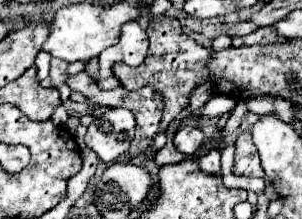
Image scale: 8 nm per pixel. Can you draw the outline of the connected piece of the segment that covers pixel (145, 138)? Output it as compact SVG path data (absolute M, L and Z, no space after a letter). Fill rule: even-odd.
M82 71L82 73L78 73L78 75L70 75L70 77L66 79L66 85L68 85L72 91L78 91L78 93L82 93L86 99L93 101L96 107L95 109L121 107L130 109L130 111L134 113L134 117L136 117L136 137L134 137L132 147L130 147L130 155L132 155L132 157L144 153L144 151L150 147L150 141L152 141L150 137L156 135L158 125L160 125L160 119L162 119L162 109L164 109L162 95L156 93L152 87L142 87L142 89L138 89L138 91L128 91L128 89L124 89L124 87L118 87L118 89L114 89L114 91L102 91L102 89L96 85L96 81L92 81L92 79L88 77L86 71Z

